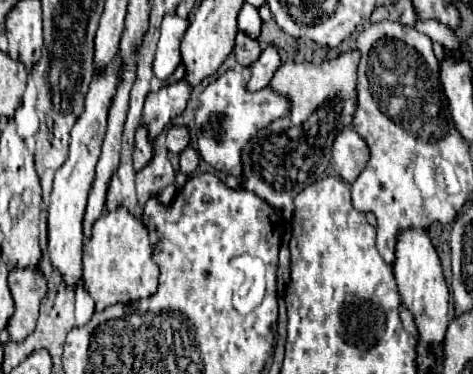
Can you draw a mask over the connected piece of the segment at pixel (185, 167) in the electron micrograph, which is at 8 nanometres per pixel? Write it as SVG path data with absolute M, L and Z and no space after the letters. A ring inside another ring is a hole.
M188 146L184 152L180 152L180 172L182 174L186 174L186 176L194 174L198 164L200 164L200 156L192 146Z

